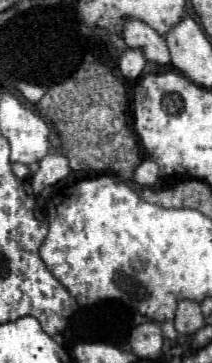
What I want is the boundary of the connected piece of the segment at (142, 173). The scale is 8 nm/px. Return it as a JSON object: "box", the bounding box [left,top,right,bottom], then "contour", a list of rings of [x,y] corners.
{"box":[134,160,158,186],"contour":[[[144,160],[136,172],[134,172],[134,182],[142,186],[142,182],[156,182],[158,180],[158,166],[152,160]]]}

